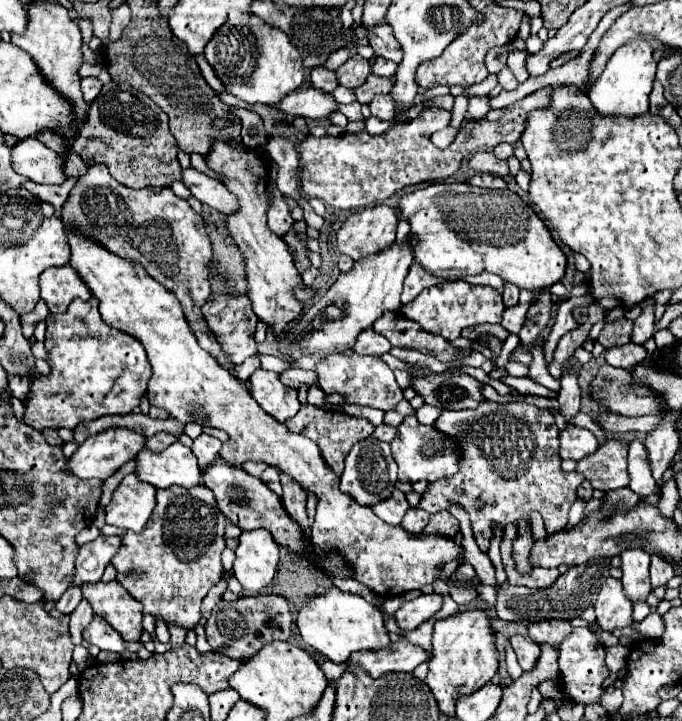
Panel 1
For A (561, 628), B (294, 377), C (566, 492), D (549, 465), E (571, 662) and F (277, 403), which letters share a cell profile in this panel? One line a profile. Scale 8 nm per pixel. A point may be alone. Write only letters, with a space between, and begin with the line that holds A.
A
B
C D
E
F

